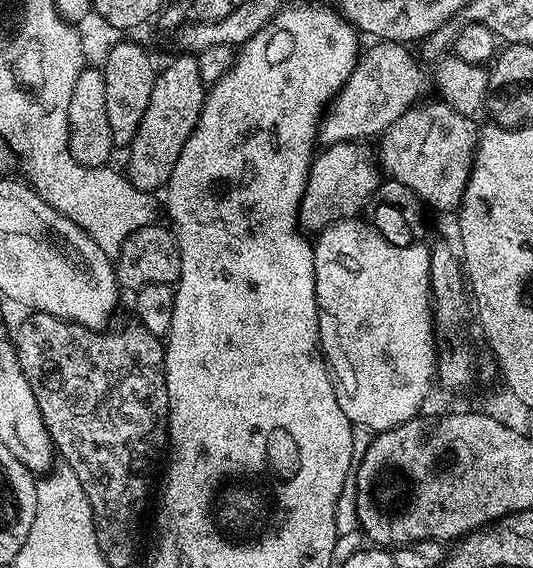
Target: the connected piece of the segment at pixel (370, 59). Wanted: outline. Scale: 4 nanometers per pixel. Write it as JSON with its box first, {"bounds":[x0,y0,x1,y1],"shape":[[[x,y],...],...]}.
{"bounds":[318,41,427,147],"shape":[[[376,41],[375,46],[366,47],[365,53],[360,61],[355,63],[353,72],[349,80],[342,86],[338,94],[335,95],[330,103],[329,109],[324,113],[322,122],[319,123],[318,141],[324,147],[332,146],[338,142],[353,142],[356,140],[371,140],[374,136],[382,135],[395,123],[402,114],[411,109],[424,97],[423,93],[427,90],[427,78],[423,75],[423,70],[411,59],[411,54],[406,45],[398,42]]]}

